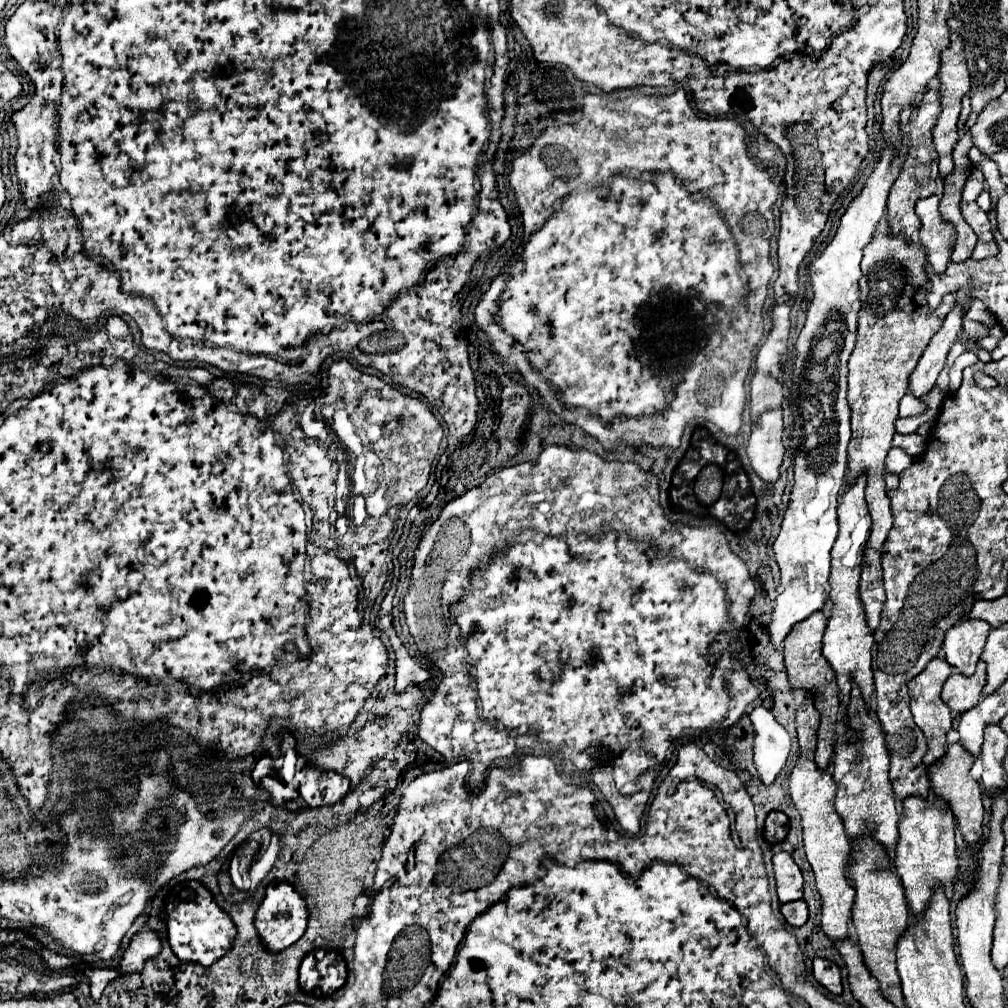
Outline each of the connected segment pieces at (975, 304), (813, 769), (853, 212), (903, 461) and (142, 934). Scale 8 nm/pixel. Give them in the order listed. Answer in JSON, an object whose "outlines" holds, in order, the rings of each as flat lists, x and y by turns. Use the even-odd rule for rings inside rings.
{"outlines":[[[973,300,971,302,971,308,969,308,969,312,967,312,967,318,969,320,975,320,975,322,983,322,985,326,993,326,995,322,993,322,993,316,987,312,987,308,983,306,983,302,981,300]],[[809,692,805,702,797,708,797,734,799,734,801,752,791,772,789,786,791,786,791,798,795,802,795,808,799,810,803,818,805,854,815,872,817,890,821,894,821,906,823,906,821,928,835,942,835,940,843,940,849,936,849,916,851,916,855,890,845,878,845,870,849,866,851,844,849,844,843,820,841,816,837,816,837,810,833,808,833,796,837,792,837,786,833,784,833,774,829,770,819,770,813,760,815,744,817,744,817,726,819,726,819,712,813,706,813,692]],[[887,146,865,188,853,198,841,224,825,248,809,266,813,298,807,312,807,322,797,338,797,358,791,384,793,410,793,472,795,486,791,490,789,508,785,512,773,552,781,568,783,592,775,600,773,622,769,626,771,644,781,648,789,630,821,610,827,600,829,552,837,536,837,494,843,488,847,446,851,440,849,404,847,404,847,360,855,348,859,300,859,262,863,248,871,242,871,234,885,216,885,200,893,180,899,176,899,164,905,156,895,158,895,148]],[[891,448,887,454,887,460,885,460,887,472,891,472,891,474,901,474,905,468,911,466,911,462,913,462,911,456,905,454,901,448]],[[147,926,141,928,137,932,137,936,131,938,129,948,121,956,119,976,121,974,141,972,141,968,145,966,145,962,153,960,153,956,157,956,159,952,161,952,161,936,159,936,159,932,151,930]]]}

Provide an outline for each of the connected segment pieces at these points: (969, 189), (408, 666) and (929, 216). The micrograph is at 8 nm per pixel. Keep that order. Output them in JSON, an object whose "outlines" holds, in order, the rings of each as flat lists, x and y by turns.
{"outlines":[[[973,170,971,176,967,178,967,184,963,188,963,202,969,204,969,202,975,202,977,196,985,190,985,178,979,170]],[[393,627,384,630,391,644,393,644,393,652,395,652,395,690,403,692,407,686,413,684,421,684,429,680,429,672,423,670,407,652,407,648,401,644,399,636]],[[929,196,917,202,915,210,921,218,921,230,919,230,919,242,927,248,927,262,929,266,941,274,945,272,953,244,955,244,955,228,947,220,943,220,939,212,939,196]]]}

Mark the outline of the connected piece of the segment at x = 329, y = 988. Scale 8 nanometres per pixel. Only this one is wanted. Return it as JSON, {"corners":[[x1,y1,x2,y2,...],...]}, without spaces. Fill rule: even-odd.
{"corners":[[343,959,337,960,328,967,328,975,319,979,319,987,326,996,340,989,346,981,347,968]]}

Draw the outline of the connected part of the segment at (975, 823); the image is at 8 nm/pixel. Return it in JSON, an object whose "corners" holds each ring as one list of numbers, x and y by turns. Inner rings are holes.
{"corners":[[955,742,947,748,947,754,939,760,939,764,929,768,929,778,931,778,931,784,935,788,935,794,949,802,955,818,959,820,963,838,969,844,981,842,981,836,983,836,983,828,981,828,981,824,983,824,983,802,981,802,983,792,981,792,979,782,973,780,969,774,973,764,975,764,975,758,961,746,961,742]]}

